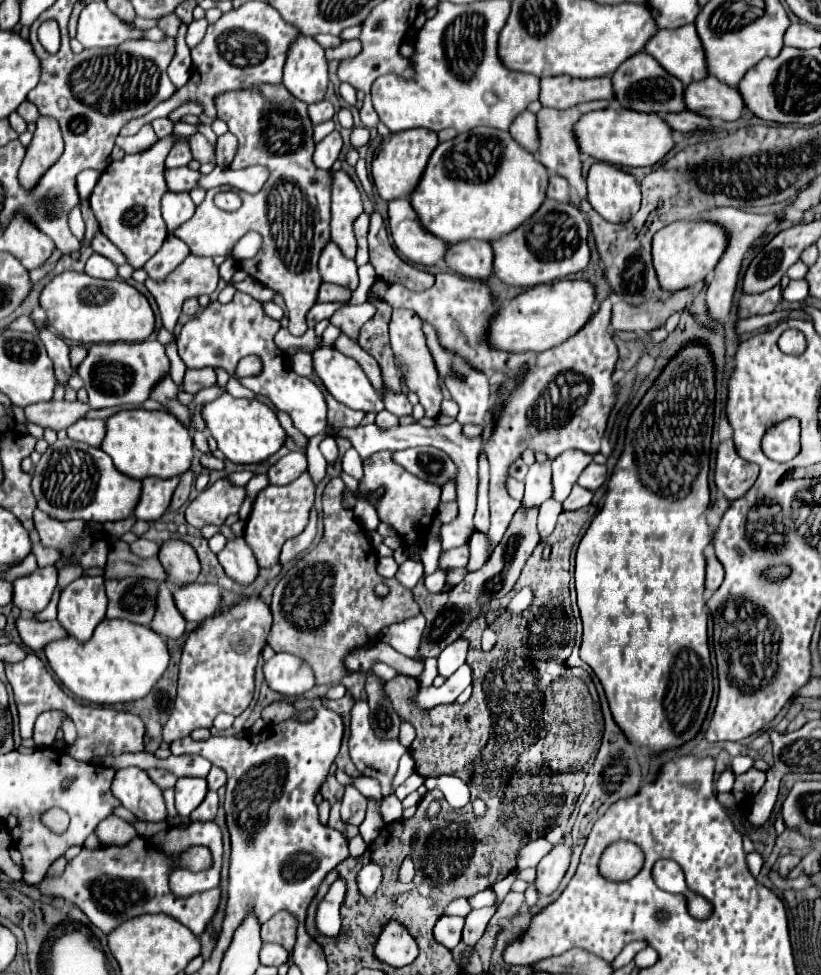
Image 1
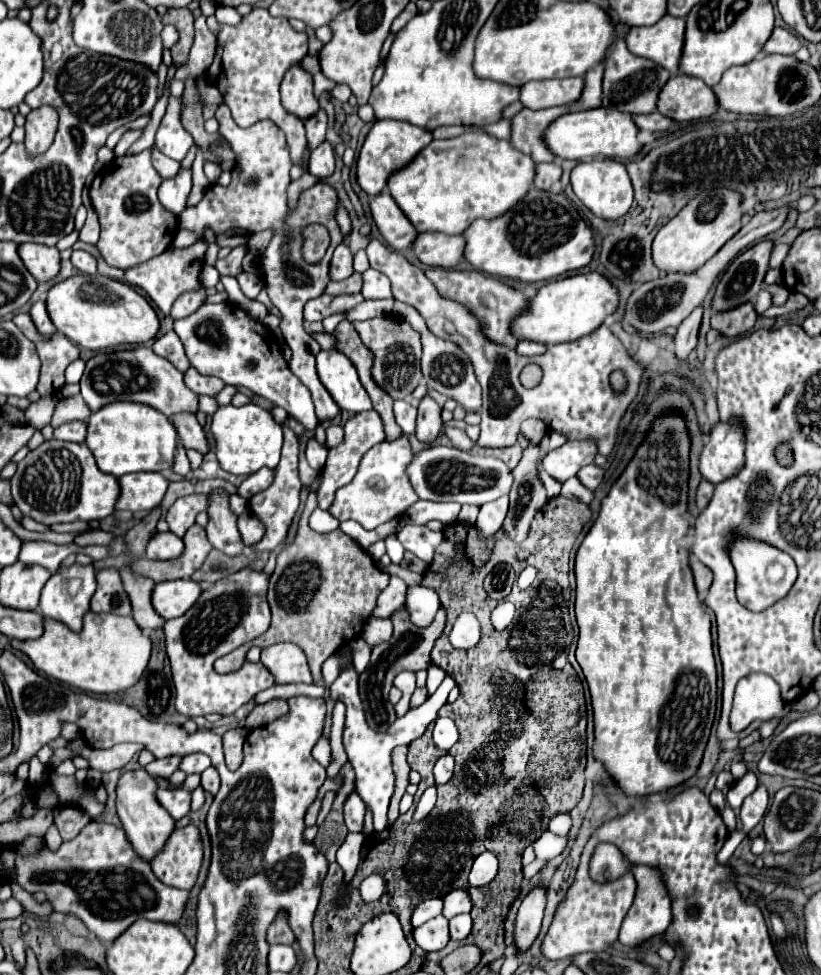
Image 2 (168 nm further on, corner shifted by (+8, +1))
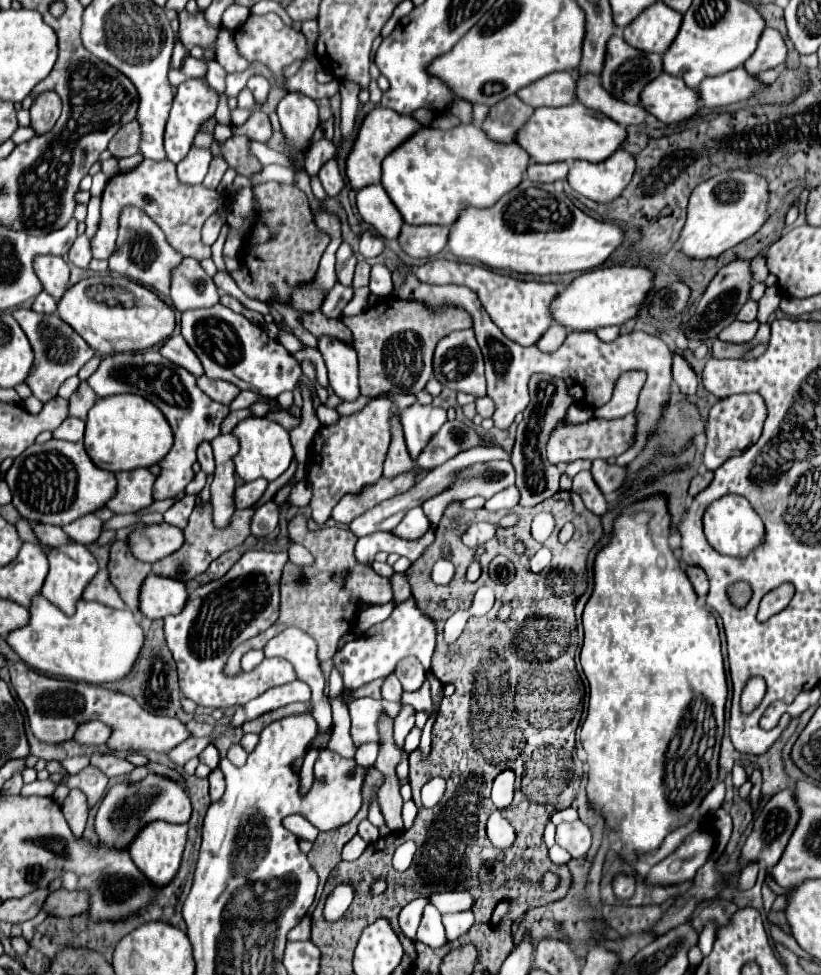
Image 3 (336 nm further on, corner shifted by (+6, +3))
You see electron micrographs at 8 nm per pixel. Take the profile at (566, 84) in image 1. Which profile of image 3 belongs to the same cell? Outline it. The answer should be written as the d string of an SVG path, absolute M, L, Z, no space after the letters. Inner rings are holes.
M560 71L550 73L536 83L530 83L528 87L522 87L516 95L530 107L570 105L574 101L574 85L576 77L572 71Z

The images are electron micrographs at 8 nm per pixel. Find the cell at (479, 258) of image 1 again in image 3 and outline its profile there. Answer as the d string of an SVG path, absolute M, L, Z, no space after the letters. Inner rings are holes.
M402 225L398 243L404 253L414 259L430 259L438 255L448 241L448 227L442 225Z

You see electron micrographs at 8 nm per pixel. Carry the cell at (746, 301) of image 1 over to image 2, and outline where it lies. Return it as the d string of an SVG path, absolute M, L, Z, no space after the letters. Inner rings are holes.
M750 303L738 305L736 309L724 311L724 313L714 313L712 315L712 327L722 331L728 337L736 337L736 335L744 335L748 331L752 331L752 327L756 325L758 313Z

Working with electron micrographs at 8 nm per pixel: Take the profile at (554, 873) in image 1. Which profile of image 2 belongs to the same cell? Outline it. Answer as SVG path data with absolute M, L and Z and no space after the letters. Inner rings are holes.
M538 885L528 891L528 895L522 899L522 905L518 909L516 927L514 927L514 941L520 951L526 951L532 941L540 933L540 923L546 907L546 887Z

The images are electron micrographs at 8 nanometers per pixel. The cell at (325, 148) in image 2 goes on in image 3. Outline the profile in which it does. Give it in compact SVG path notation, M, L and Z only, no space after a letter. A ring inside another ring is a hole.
M330 159L330 161L322 167L322 171L320 171L318 177L320 177L322 187L324 187L324 191L326 191L328 197L338 197L340 191L344 189L344 179L342 179L342 175L340 175L338 165L336 165L334 159Z

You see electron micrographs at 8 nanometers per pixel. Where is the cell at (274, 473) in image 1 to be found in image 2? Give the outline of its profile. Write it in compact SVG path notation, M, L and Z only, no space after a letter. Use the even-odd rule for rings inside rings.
M260 469L256 473L252 473L248 479L242 481L242 485L238 487L238 495L248 499L252 497L254 493L260 493L264 489L268 489L268 485L274 481L274 475L276 471L274 469Z

